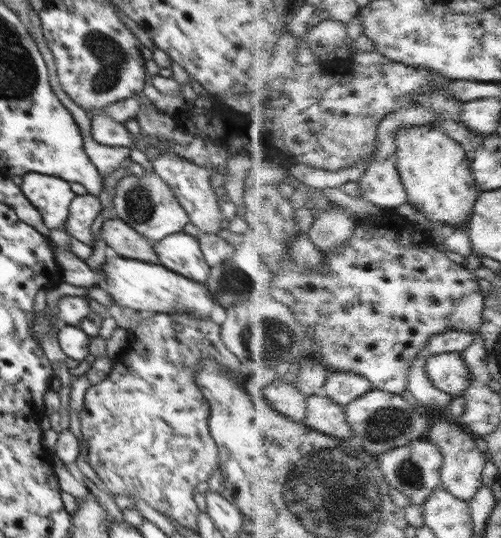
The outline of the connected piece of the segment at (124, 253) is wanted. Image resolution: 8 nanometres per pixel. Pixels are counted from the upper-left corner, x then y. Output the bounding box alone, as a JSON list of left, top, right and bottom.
[100,218,160,264]

